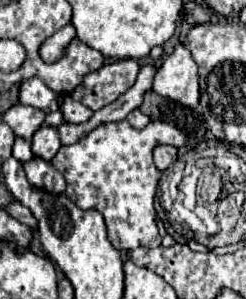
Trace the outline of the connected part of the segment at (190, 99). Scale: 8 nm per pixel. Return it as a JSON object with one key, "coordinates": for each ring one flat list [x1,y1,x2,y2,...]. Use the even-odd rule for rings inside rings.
{"coordinates":[[178,45,174,53,164,59,152,79,152,91,190,109,198,107,198,67,188,55,186,45]]}

